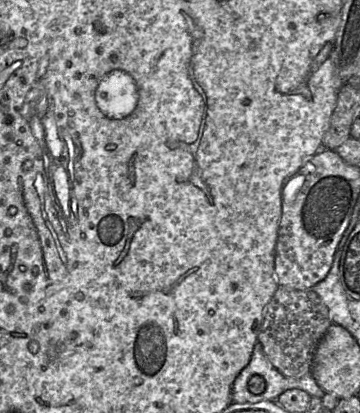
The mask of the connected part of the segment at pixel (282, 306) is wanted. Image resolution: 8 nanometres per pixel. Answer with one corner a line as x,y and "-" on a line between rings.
278,286
265,308
263,323
258,334
258,342
262,344
269,362
282,375
289,378
301,378
311,373
316,348
331,324
332,321
326,305
312,289
297,290

